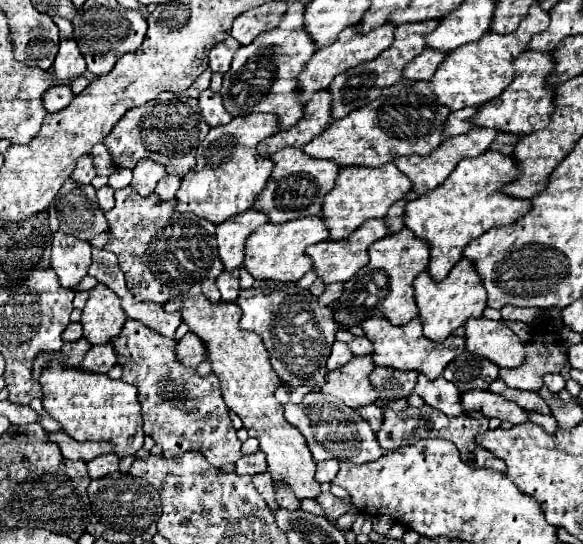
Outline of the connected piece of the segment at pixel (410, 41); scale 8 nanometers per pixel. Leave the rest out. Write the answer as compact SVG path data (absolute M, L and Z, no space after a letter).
M430 19L430 21L420 21L420 23L404 23L404 25L398 25L396 27L396 41L392 43L392 47L388 47L388 51L384 51L382 55L378 55L374 61L368 61L368 63L362 63L342 75L338 75L332 85L330 85L330 91L332 91L332 117L344 117L348 115L350 111L354 111L356 107L364 107L368 103L372 103L374 99L368 97L370 89L372 87L378 87L378 89L384 89L384 87L390 87L392 83L400 81L402 79L402 71L404 67L424 51L426 47L426 35L432 33L436 27L440 25L440 19Z

